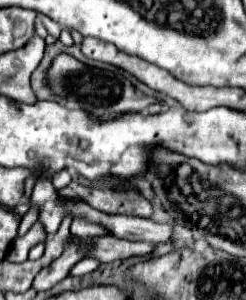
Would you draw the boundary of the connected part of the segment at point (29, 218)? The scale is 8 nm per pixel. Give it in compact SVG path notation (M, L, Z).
M31 206L28 212L23 216L19 228L18 236L24 236L31 226L38 220L39 209L36 206Z

